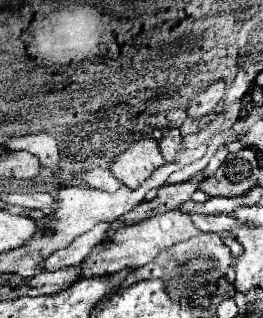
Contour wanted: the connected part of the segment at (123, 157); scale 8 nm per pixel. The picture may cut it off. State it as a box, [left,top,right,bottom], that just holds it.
[109,135,165,189]

